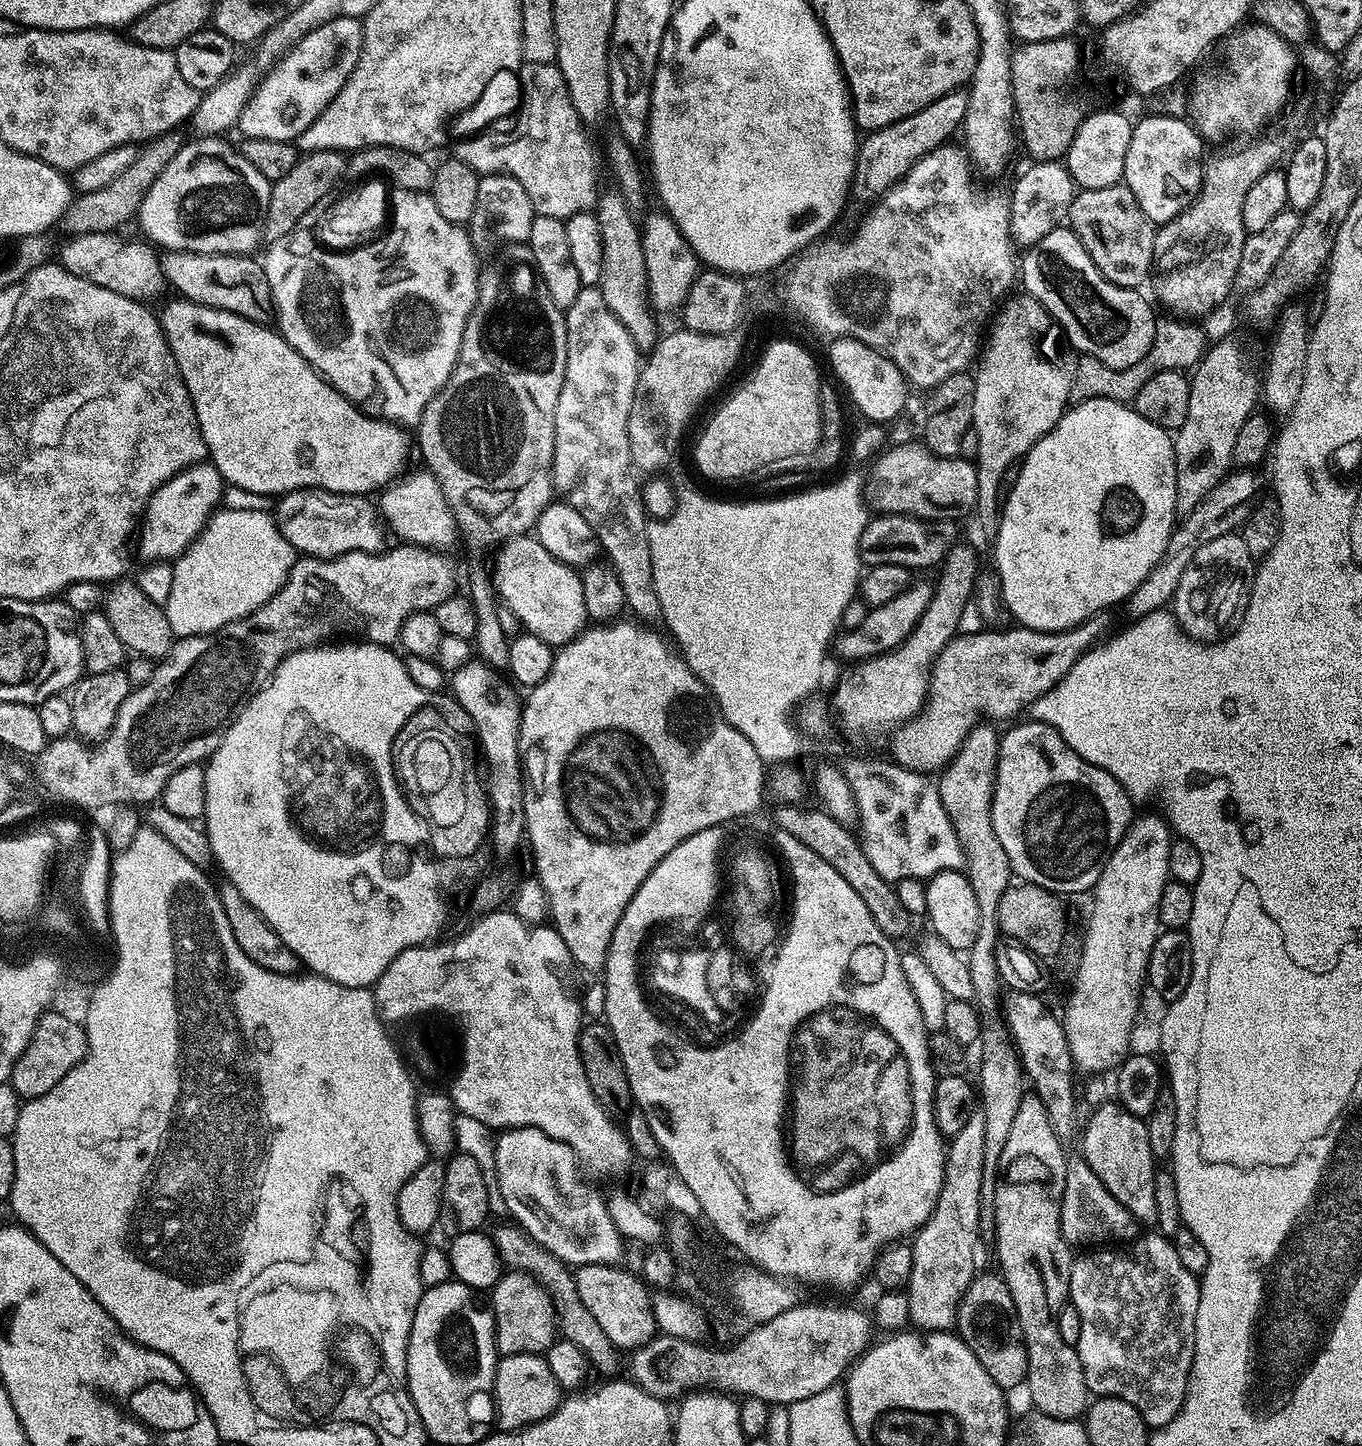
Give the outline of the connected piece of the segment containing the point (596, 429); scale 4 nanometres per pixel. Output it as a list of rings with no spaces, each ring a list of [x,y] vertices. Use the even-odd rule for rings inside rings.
[[[581,287],[578,298],[574,298],[574,306],[565,311],[565,320],[566,374],[562,382],[562,394],[558,394],[558,406],[554,410],[552,487],[563,503],[578,510],[578,514],[590,522],[603,555],[608,555],[607,563],[618,574],[618,582],[622,582],[627,611],[636,620],[642,616],[652,620],[652,616],[656,616],[658,594],[654,590],[654,566],[650,562],[650,520],[644,511],[641,481],[636,481],[637,473],[634,471],[628,437],[628,415],[634,402],[642,356],[626,326],[622,326],[622,322],[614,318],[614,310],[606,306],[606,298],[602,298],[599,287]]]

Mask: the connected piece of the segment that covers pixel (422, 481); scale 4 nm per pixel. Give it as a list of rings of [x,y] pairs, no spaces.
[[[419,470],[409,480],[401,479],[383,489],[378,496],[378,511],[383,523],[392,526],[405,544],[419,544],[425,547],[444,546],[448,540],[448,531],[453,531],[452,511],[446,498],[433,478],[431,472]]]

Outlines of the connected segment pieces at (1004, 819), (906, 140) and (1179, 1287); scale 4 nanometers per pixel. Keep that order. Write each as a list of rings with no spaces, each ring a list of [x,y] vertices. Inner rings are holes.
[[[1013,723],[1013,728],[1001,735],[992,795],[994,834],[998,834],[998,842],[1006,850],[1006,858],[1010,858],[1013,873],[1023,883],[1042,886],[1057,894],[1095,889],[1105,862],[1132,825],[1132,799],[1109,772],[1083,760],[1054,726],[1031,723]]]
[[[957,90],[951,92],[950,94],[946,94],[942,98],[938,98],[934,102],[930,102],[930,106],[926,106],[922,110],[918,110],[918,114],[910,114],[910,118],[902,118],[901,120],[899,120],[898,122],[894,122],[890,126],[886,126],[885,128],[879,128],[879,130],[876,132],[867,133],[867,135],[865,135],[863,139],[859,141],[858,144],[858,151],[856,154],[856,173],[852,176],[852,187],[850,189],[851,195],[855,197],[855,199],[857,196],[857,198],[860,200],[872,200],[871,202],[879,201],[880,197],[883,196],[884,193],[889,192],[889,190],[891,190],[895,186],[895,184],[897,184],[898,181],[904,179],[904,175],[906,175],[906,173],[910,171],[911,168],[915,166],[916,163],[918,163],[918,161],[921,160],[922,157],[924,157],[926,154],[930,154],[935,148],[940,147],[940,145],[949,143],[949,141],[953,139],[952,135],[954,135],[955,132],[957,135],[958,129],[961,127],[961,125],[963,125],[964,119],[966,118],[967,105],[967,91]]]
[[[1163,1234],[1156,1236],[1137,1235],[1127,1246],[1104,1246],[1101,1252],[1088,1250],[1085,1256],[1077,1255],[1072,1261],[1070,1270],[1070,1282],[1068,1283],[1068,1300],[1078,1310],[1078,1318],[1082,1318],[1082,1334],[1078,1334],[1078,1342],[1075,1350],[1078,1358],[1082,1362],[1082,1374],[1086,1378],[1086,1386],[1093,1397],[1113,1396],[1122,1402],[1130,1402],[1134,1410],[1142,1414],[1144,1423],[1149,1429],[1155,1430],[1163,1428],[1177,1413],[1184,1401],[1184,1394],[1188,1389],[1188,1375],[1192,1369],[1192,1359],[1194,1358],[1194,1326],[1196,1325],[1196,1315],[1198,1314],[1198,1298],[1200,1297],[1200,1281],[1197,1273],[1186,1270],[1182,1262],[1178,1259],[1178,1250],[1174,1250],[1171,1239]]]

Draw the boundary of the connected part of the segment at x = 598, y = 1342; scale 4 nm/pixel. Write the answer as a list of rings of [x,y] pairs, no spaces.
[[[507,1222],[501,1226],[497,1232],[491,1233],[492,1241],[496,1243],[496,1249],[500,1251],[500,1259],[509,1269],[526,1271],[531,1273],[544,1288],[548,1289],[556,1305],[556,1319],[558,1321],[558,1332],[563,1339],[574,1342],[584,1352],[584,1357],[588,1360],[593,1369],[596,1368],[604,1375],[604,1378],[612,1378],[617,1375],[620,1368],[621,1349],[615,1348],[606,1338],[602,1326],[598,1326],[594,1314],[582,1306],[582,1298],[578,1298],[578,1286],[573,1269],[564,1261],[559,1260],[548,1252],[542,1245],[533,1240],[523,1228],[515,1223]]]

